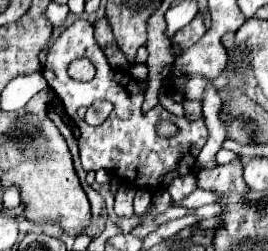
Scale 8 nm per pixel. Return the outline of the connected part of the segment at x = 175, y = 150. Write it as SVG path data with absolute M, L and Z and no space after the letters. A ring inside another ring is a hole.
M77 19L73 25L65 27L63 33L55 39L55 43L49 45L43 75L49 83L49 87L61 99L67 115L75 121L75 125L81 131L79 155L81 155L83 169L87 169L87 171L105 169L105 171L121 177L123 181L133 183L139 189L147 187L149 191L163 191L175 177L187 175L189 169L193 169L195 159L197 159L197 145L207 143L207 127L205 127L203 119L187 121L187 119L171 115L161 105L157 105L155 109L151 109L145 115L141 113L139 105L143 103L143 95L139 93L137 83L129 81L127 77L123 77L121 73L115 73L109 67L103 51L99 49L99 45L93 37L93 25L85 19ZM81 57L87 57L97 69L93 81L89 81L89 83L73 81L67 75L69 63L75 59L81 59ZM97 99L111 101L115 105L115 109L103 125L91 127L83 121L83 115L79 113L79 109L87 109ZM163 119L177 125L177 129L179 129L177 135L173 135L173 137L157 135L157 123Z

